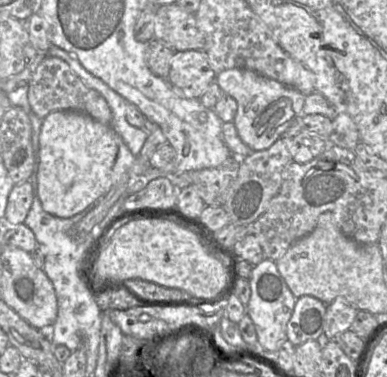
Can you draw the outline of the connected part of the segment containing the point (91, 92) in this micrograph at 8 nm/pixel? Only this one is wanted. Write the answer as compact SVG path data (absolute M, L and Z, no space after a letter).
M47 57L37 66L29 81L28 102L31 111L40 119L57 110L86 113L95 120L109 125L112 119L112 112L105 98L96 90L87 87L70 66L58 57Z

